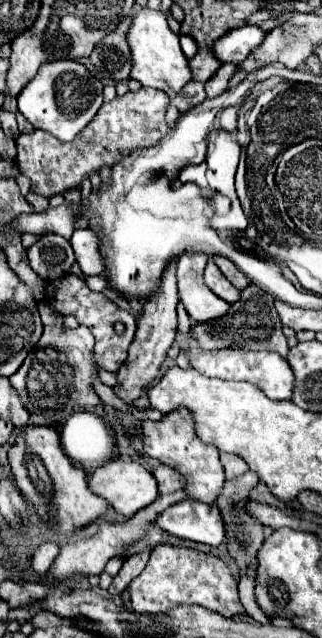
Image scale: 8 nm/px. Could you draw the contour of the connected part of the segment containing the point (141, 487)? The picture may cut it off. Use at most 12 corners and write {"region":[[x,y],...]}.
{"region":[[110,460],[92,494],[126,518],[152,504],[156,480],[136,462]]}

